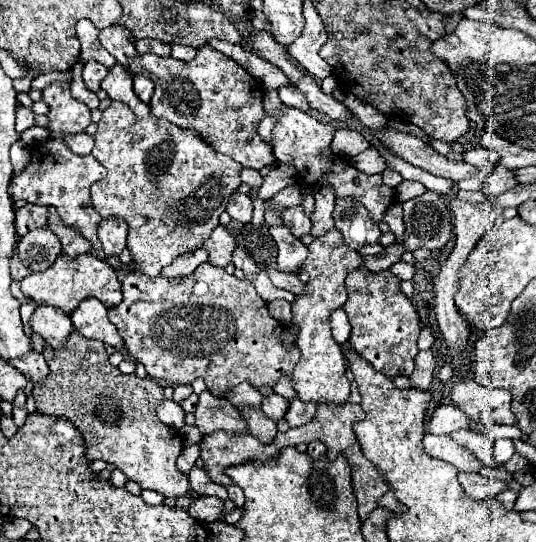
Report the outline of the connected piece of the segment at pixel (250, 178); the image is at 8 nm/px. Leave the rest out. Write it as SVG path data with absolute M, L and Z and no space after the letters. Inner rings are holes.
M243 170L241 172L241 180L243 180L243 184L247 184L251 190L259 190L259 186L261 186L261 174L257 172L257 170Z

